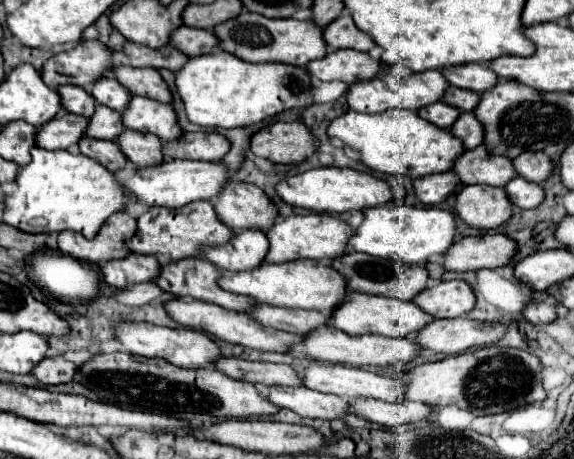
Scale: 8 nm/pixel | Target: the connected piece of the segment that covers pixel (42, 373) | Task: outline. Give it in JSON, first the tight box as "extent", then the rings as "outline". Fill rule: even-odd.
{"extent":[33,355,77,385],"outline":[[[63,355],[47,357],[43,359],[35,369],[33,375],[43,383],[43,385],[59,385],[59,383],[69,383],[77,375],[77,365],[67,361]]]}

